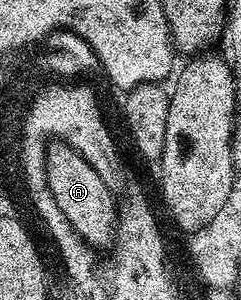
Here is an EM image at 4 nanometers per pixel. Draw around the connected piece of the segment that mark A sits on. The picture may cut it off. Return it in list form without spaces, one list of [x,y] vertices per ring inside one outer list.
[[[54,140],[46,148],[47,186],[72,228],[95,248],[109,247],[115,241],[119,207],[110,191],[111,183],[101,178],[96,169],[66,142]]]

